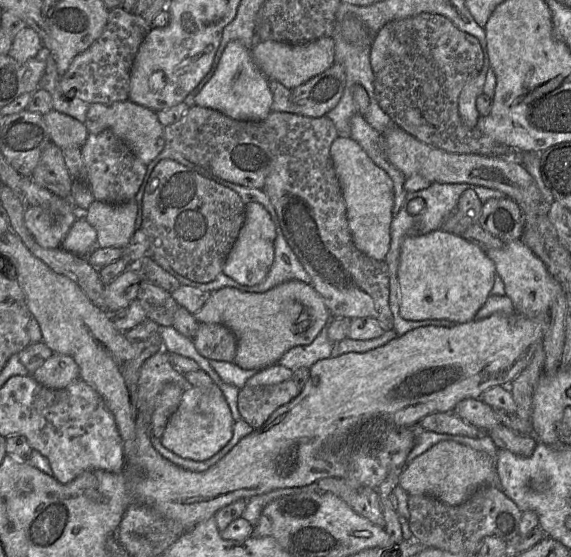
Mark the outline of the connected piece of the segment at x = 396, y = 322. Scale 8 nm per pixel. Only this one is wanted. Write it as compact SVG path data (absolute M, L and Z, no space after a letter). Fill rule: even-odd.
M431 183L427 188L416 192L409 192L404 199L403 205L399 212L395 215L394 220L390 226L391 242L390 249L385 257L385 262L389 267L389 306L393 314L393 331L398 337L406 334L407 332L425 326L443 326L452 327L456 323L445 320L445 319L428 319L422 321L410 321L404 319L400 314L400 286L398 279L398 269L400 265L400 253L401 253L401 242L405 237L408 236L421 236L425 235L434 230L439 230L442 227L444 221L453 213L456 209L458 200L462 193L472 189L476 192L478 198L482 203L485 203L491 198L503 198L506 195L495 189L472 185L472 184L461 184L461 183ZM416 198L422 198L425 201L424 209L417 215L411 215L408 211L409 203Z

